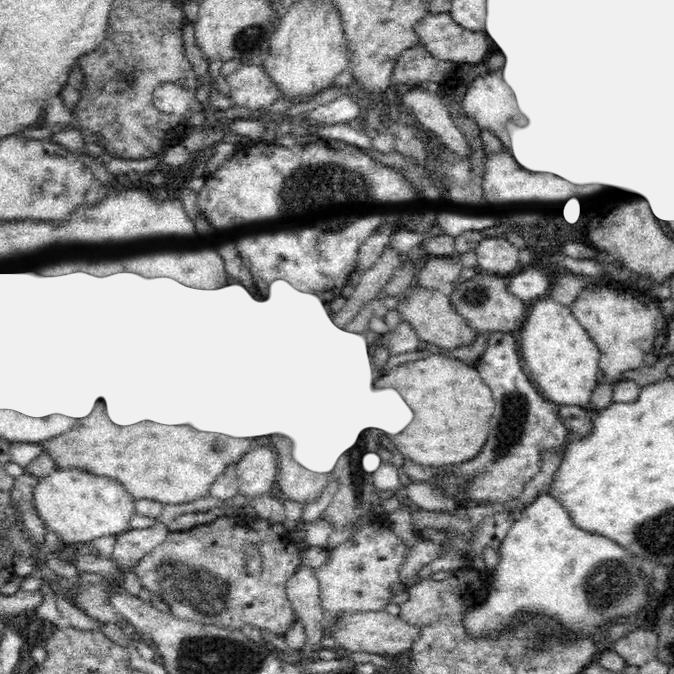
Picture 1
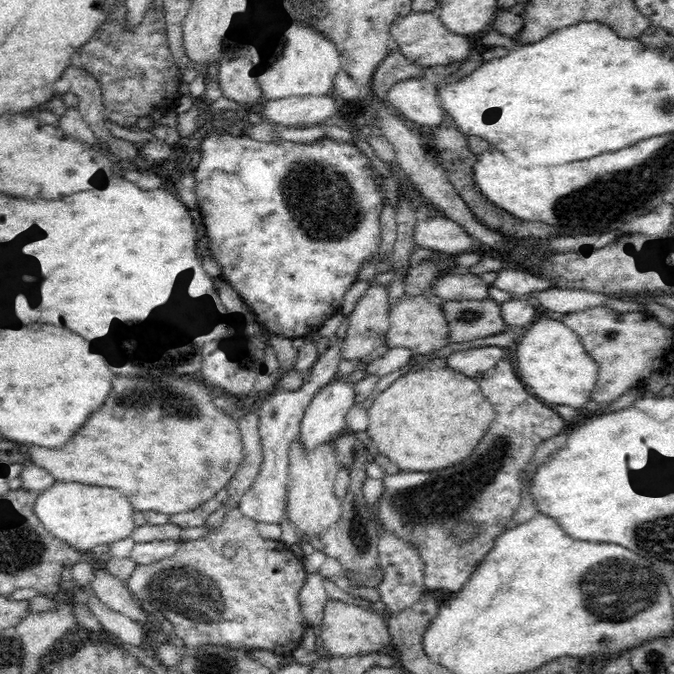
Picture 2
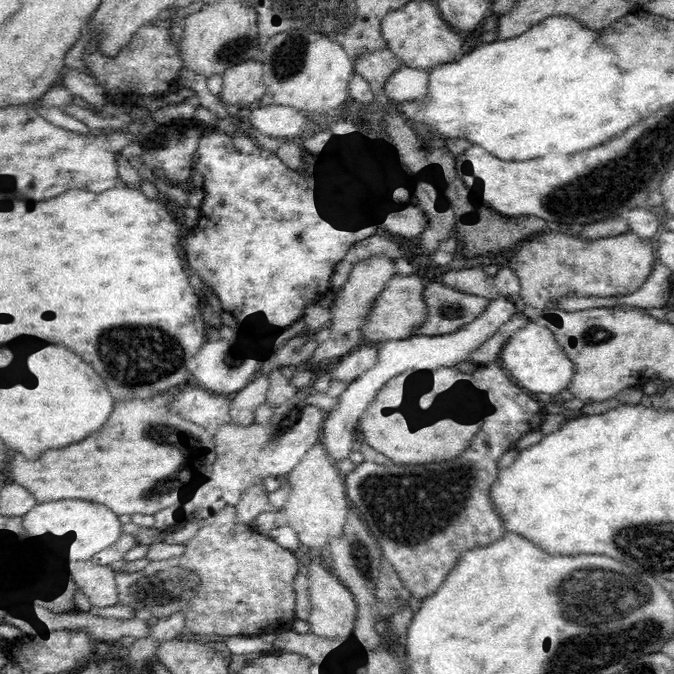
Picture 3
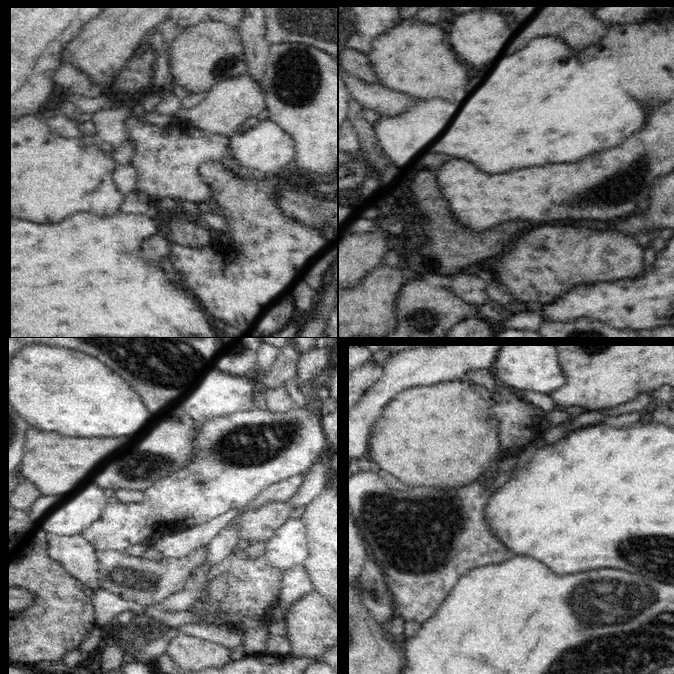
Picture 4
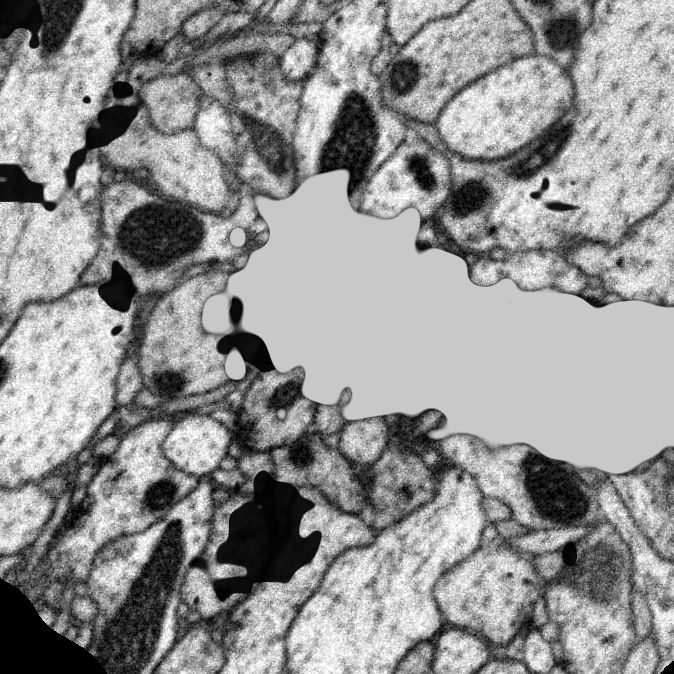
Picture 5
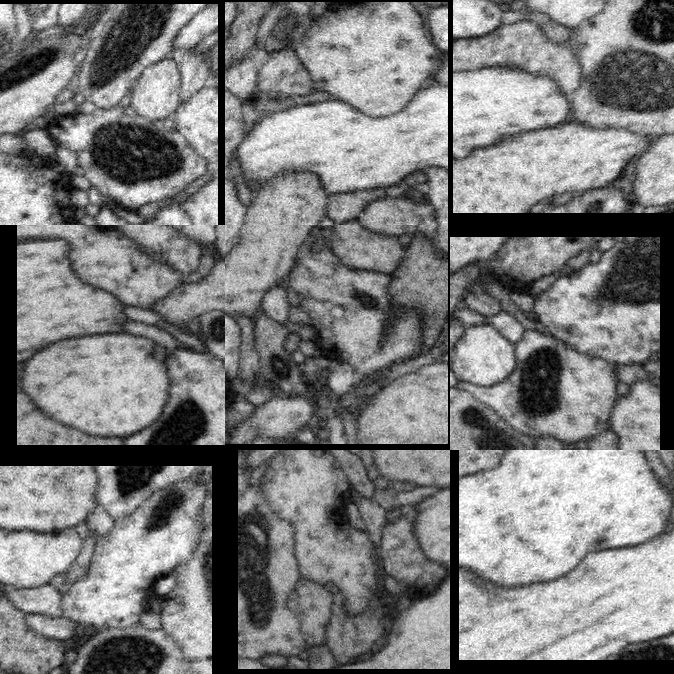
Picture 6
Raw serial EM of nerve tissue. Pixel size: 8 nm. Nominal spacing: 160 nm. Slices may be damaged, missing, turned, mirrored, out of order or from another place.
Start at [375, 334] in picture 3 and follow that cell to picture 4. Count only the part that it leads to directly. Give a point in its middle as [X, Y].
[368, 309]

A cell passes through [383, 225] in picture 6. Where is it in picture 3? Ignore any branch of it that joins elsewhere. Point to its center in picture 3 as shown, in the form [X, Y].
[368, 277]

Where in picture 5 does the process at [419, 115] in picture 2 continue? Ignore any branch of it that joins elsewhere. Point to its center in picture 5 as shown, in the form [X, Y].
[541, 541]

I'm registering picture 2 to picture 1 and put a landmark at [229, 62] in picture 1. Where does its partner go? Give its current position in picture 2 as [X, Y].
[225, 47]

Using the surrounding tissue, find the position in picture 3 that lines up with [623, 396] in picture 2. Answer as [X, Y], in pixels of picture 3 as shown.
[612, 394]

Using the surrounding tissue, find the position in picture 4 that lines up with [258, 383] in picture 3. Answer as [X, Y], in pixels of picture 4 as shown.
[268, 377]

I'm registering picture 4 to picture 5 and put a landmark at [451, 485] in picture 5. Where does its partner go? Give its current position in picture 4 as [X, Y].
[360, 168]

